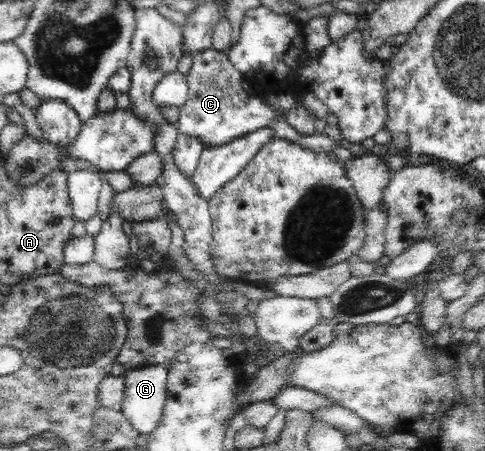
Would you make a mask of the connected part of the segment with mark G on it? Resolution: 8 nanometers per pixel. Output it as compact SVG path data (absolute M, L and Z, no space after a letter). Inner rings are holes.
M144 365L125 371L123 415L135 431L149 435L161 421L167 401L168 369L161 365Z

